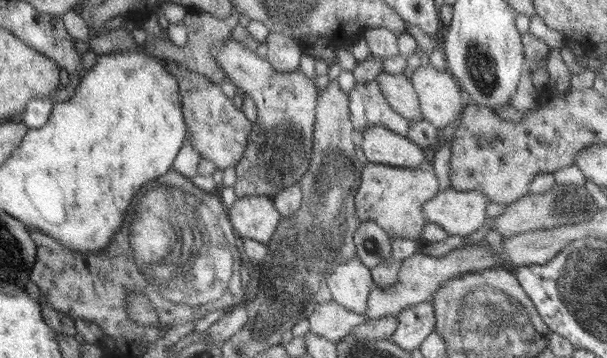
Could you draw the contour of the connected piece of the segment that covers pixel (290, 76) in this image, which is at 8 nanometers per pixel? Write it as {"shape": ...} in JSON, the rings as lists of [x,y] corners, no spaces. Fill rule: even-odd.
{"shape":[[[228,38],[222,45],[215,45],[211,49],[212,58],[222,69],[223,75],[228,77],[233,84],[242,89],[244,95],[250,96],[258,108],[258,119],[254,123],[254,130],[249,136],[249,146],[241,162],[237,164],[236,183],[234,191],[238,198],[246,196],[274,197],[287,187],[298,184],[311,167],[312,131],[314,121],[317,121],[317,103],[319,101],[318,87],[312,78],[308,79],[300,70],[279,72],[266,58],[260,58],[256,50],[247,48],[243,42]]]}

